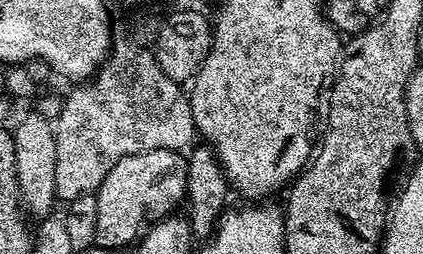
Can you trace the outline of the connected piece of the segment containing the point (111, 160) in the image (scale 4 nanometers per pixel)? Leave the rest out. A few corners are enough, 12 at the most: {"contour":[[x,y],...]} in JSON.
{"contour":[[117,22],[108,58],[54,117],[57,200],[122,157],[183,152],[189,92],[158,23]]}

